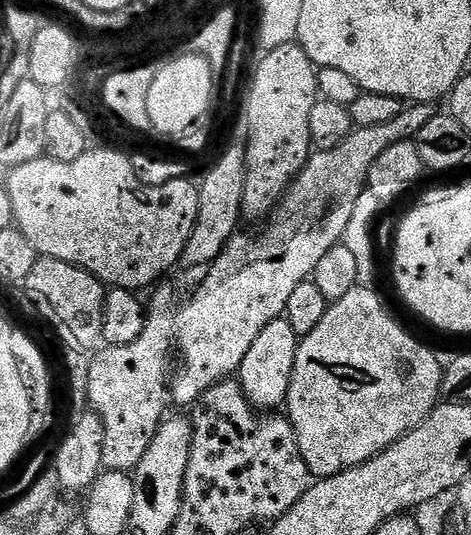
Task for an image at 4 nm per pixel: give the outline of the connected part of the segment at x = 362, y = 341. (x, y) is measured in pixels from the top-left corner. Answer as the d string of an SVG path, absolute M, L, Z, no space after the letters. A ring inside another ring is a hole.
M357 288L346 292L346 296L342 296L342 300L329 305L326 316L322 316L322 324L318 324L318 328L314 328L314 332L303 335L300 340L298 356L294 362L294 376L288 389L286 417L292 423L294 432L298 436L298 446L302 452L302 458L308 465L309 475L315 476L317 479L329 478L338 472L346 472L358 464L366 464L366 460L378 456L383 450L394 445L402 436L406 436L414 428L421 426L431 416L432 411L436 409L442 398L440 393L440 385L444 383L442 362L440 366L435 352L430 347L423 346L410 331L404 330L403 324L384 307L383 300L375 292L376 290L372 288Z

